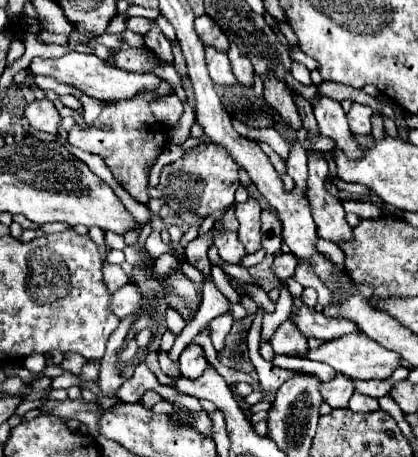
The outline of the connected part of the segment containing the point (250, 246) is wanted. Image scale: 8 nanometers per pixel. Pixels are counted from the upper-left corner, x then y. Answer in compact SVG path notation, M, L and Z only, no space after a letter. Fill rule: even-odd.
M248 198L248 202L244 202L244 204L234 204L234 210L236 210L236 218L240 222L238 238L244 244L246 252L252 254L260 248L260 214L262 214L262 206L254 198Z

